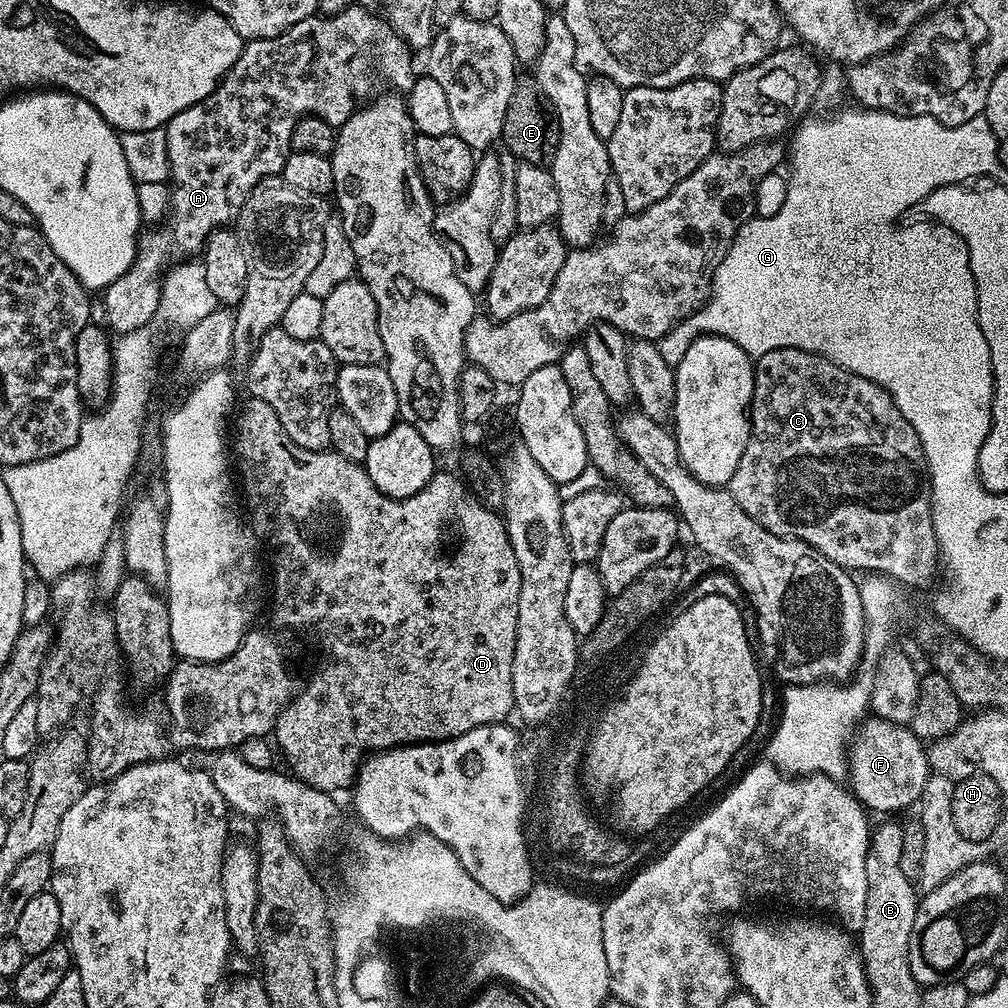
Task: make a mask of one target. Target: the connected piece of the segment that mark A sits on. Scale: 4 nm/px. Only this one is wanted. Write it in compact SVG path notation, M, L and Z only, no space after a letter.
M363 6L347 8L333 16L307 16L302 22L298 22L294 26L290 26L282 34L278 34L274 38L266 38L265 40L249 40L244 45L242 54L238 58L238 62L234 62L234 66L224 76L223 80L217 84L216 89L204 100L199 100L194 106L190 106L186 110L182 110L178 114L174 114L174 118L170 118L165 127L166 134L166 150L169 152L169 170L170 189L171 189L171 205L170 215L167 217L168 224L168 240L160 232L141 231L136 241L136 257L134 262L126 270L126 274L119 276L110 287L103 289L104 296L104 312L108 315L107 327L113 328L116 334L129 332L138 332L147 329L148 319L155 317L160 306L161 291L165 287L165 275L170 265L173 263L172 244L180 252L196 252L199 253L204 247L204 241L208 239L211 232L218 228L231 225L235 221L236 216L242 210L242 206L246 202L246 198L252 191L260 185L261 182L267 181L269 178L276 178L283 173L284 163L290 155L290 145L292 143L292 131L294 126L301 118L309 114L315 114L322 117L324 121L332 128L339 130L345 122L347 122L353 112L357 111L358 103L369 99L373 94L368 90L368 44L372 44L372 23L377 20L373 13L368 13Z

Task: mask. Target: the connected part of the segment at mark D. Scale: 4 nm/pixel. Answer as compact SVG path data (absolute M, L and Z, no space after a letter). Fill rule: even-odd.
M255 398L247 401L249 404L239 412L234 420L234 428L236 424L236 460L234 456L234 464L240 467L240 480L244 483L244 500L248 503L248 512L252 515L251 527L254 529L255 535L261 541L268 540L268 544L272 547L272 576L270 572L270 588L272 592L272 616L280 624L289 624L292 628L317 628L320 631L320 644L324 647L324 652L328 655L328 664L324 664L316 672L316 677L309 682L308 685L301 687L293 696L291 702L281 710L280 716L276 720L274 729L274 740L278 745L279 751L288 759L287 767L294 773L296 779L308 784L312 788L316 788L319 792L331 794L338 793L339 788L345 790L353 787L356 773L360 770L360 765L364 763L369 754L383 752L390 748L399 748L405 744L422 744L425 742L435 742L437 740L452 740L455 736L466 734L470 730L474 730L478 726L486 726L487 724L499 724L507 721L508 715L514 712L514 690L512 689L512 655L514 654L514 646L516 645L516 631L518 630L518 598L522 590L522 574L518 570L518 558L514 558L514 546L508 537L508 526L504 522L503 515L499 511L488 508L473 495L471 491L466 490L466 484L459 475L456 476L452 472L437 471L432 480L418 494L414 494L405 500L395 500L386 494L382 494L382 490L378 490L378 486L374 486L374 482L370 482L370 474L363 466L350 462L346 458L342 458L337 452L325 450L323 452L315 452L314 450L306 450L302 446L298 446L290 438L290 434L286 434L286 429L282 426L282 422L278 422L278 414L274 414L274 410L270 410L270 406L265 400L257 400ZM447 524L456 524L456 532L460 535L460 545L456 548L453 556L443 556L440 553L440 539L444 536L444 527Z

